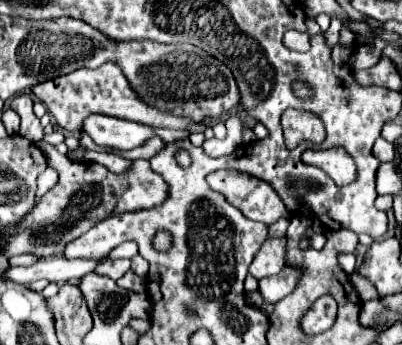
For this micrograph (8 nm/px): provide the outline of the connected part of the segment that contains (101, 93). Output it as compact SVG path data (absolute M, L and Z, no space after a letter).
M104 63L96 69L78 69L68 75L60 75L54 79L48 79L44 83L38 83L32 87L32 93L48 107L48 111L54 115L56 123L66 131L78 131L82 119L90 113L102 113L110 117L120 117L128 121L136 121L150 127L170 127L170 129L184 129L184 131L204 131L208 123L190 123L190 119L174 117L166 111L158 111L142 103L136 93L130 89L126 77L114 63Z

